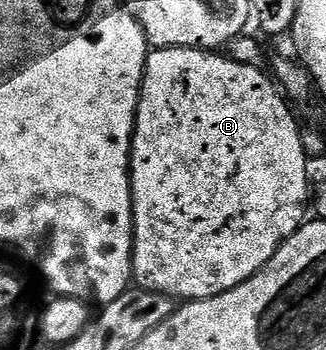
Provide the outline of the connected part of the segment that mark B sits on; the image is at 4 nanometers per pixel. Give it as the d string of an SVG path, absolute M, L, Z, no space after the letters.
M161 47L152 50L147 57L145 73L143 74L143 84L139 94L139 104L135 114L135 132L131 142L131 208L133 209L133 257L131 258L131 274L134 282L142 290L156 291L162 295L170 295L176 301L190 301L193 299L212 299L237 285L241 285L249 277L253 277L261 268L267 264L270 259L277 253L277 249L283 241L295 232L296 229L303 226L305 216L303 210L309 207L309 187L307 191L307 166L309 160L305 149L303 148L303 131L299 123L295 120L292 104L285 98L282 90L277 86L274 78L270 74L266 75L263 67L254 67L253 65L241 65L237 60L228 57L223 53L215 51L201 51L197 47Z

